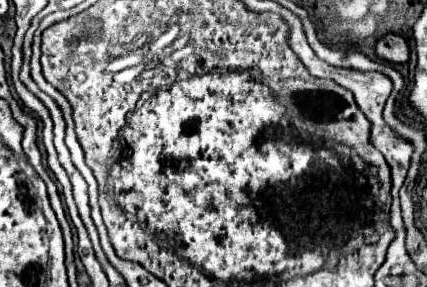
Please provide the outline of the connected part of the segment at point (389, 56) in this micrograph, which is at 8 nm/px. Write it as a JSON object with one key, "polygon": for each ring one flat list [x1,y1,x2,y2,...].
{"polygon":[[388,33,376,43,376,55,388,63,406,63,410,57,408,41,402,35]]}

